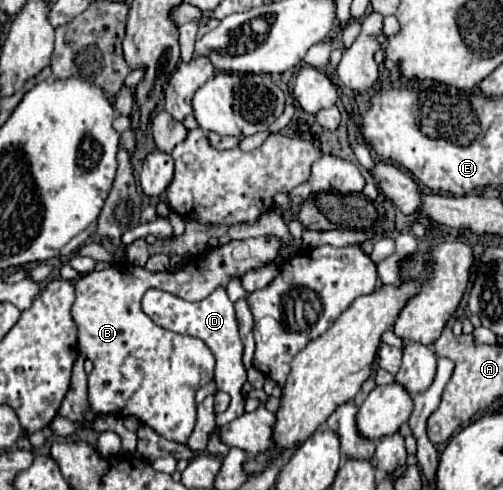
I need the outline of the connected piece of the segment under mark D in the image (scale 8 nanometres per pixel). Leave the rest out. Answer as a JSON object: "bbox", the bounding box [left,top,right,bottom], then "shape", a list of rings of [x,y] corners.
{"bbox":[143,287,247,457],"shape":[[[219,287],[217,291],[213,291],[209,295],[209,299],[191,303],[191,301],[183,301],[171,293],[165,293],[161,289],[149,289],[143,297],[143,311],[161,327],[175,331],[175,333],[187,333],[193,337],[199,337],[215,355],[215,383],[219,391],[225,391],[231,395],[231,405],[227,407],[227,411],[219,413],[215,417],[215,431],[211,433],[211,439],[207,443],[207,451],[211,455],[221,455],[225,457],[229,453],[229,447],[221,441],[219,437],[219,429],[227,423],[231,423],[235,417],[245,413],[245,395],[243,395],[243,385],[247,381],[247,371],[243,367],[243,343],[239,339],[239,331],[237,331],[237,319],[235,319],[235,309],[233,303],[227,297],[227,291],[223,287]]]}

